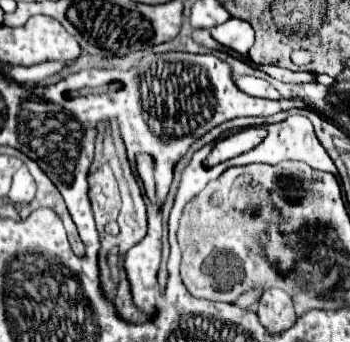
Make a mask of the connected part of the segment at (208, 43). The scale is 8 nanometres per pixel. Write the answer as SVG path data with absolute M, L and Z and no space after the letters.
M194 29L192 37L194 37L196 43L200 43L200 45L204 45L204 47L208 47L208 49L220 49L218 41L212 39L212 35L210 35L208 29Z

